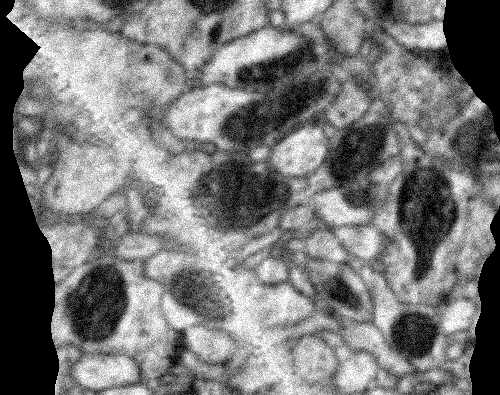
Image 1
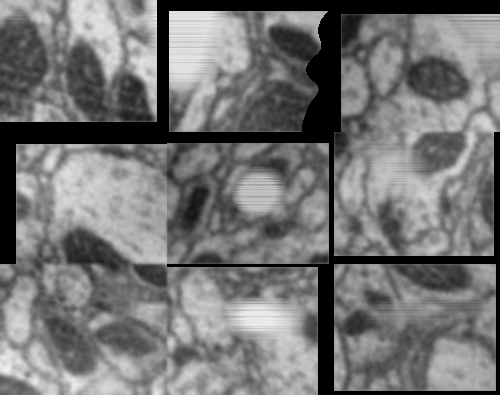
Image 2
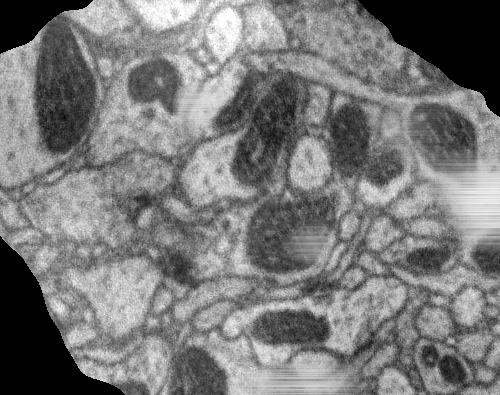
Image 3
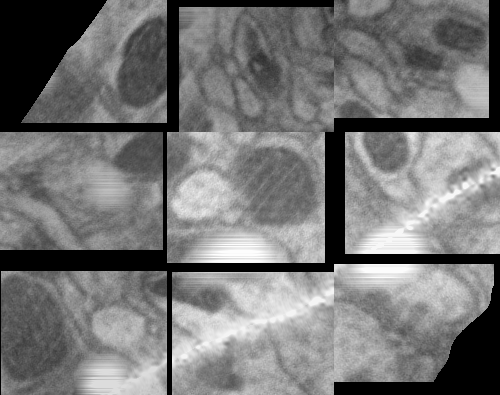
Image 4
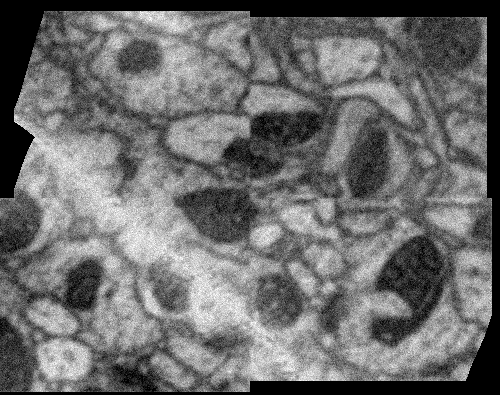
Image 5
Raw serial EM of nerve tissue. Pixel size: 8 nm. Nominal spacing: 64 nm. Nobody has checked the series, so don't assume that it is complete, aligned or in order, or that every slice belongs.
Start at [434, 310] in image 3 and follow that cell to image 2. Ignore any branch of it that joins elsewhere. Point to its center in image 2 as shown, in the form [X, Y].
[202, 159]

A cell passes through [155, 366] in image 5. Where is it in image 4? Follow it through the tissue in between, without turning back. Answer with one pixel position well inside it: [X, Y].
[356, 42]

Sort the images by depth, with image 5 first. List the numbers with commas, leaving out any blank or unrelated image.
5, 2, 4, 1, 3

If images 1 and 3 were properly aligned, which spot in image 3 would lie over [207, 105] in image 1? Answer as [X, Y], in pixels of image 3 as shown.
[205, 167]

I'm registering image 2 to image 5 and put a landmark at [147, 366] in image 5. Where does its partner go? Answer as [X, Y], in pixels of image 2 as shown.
[353, 146]

